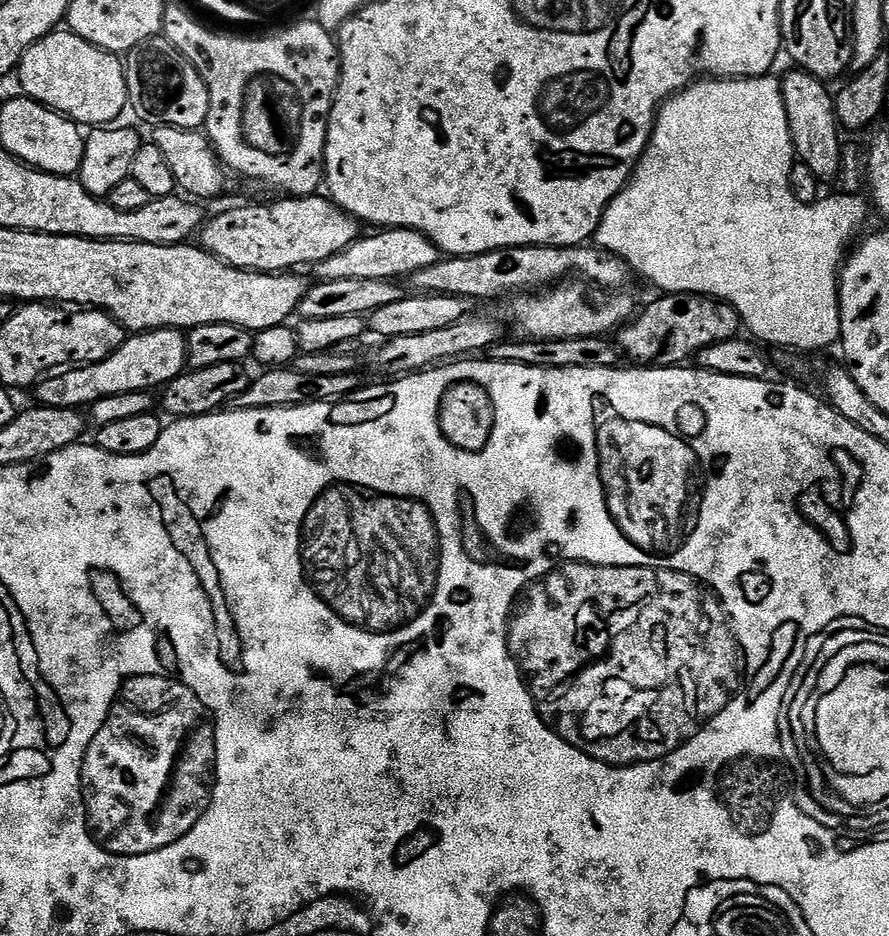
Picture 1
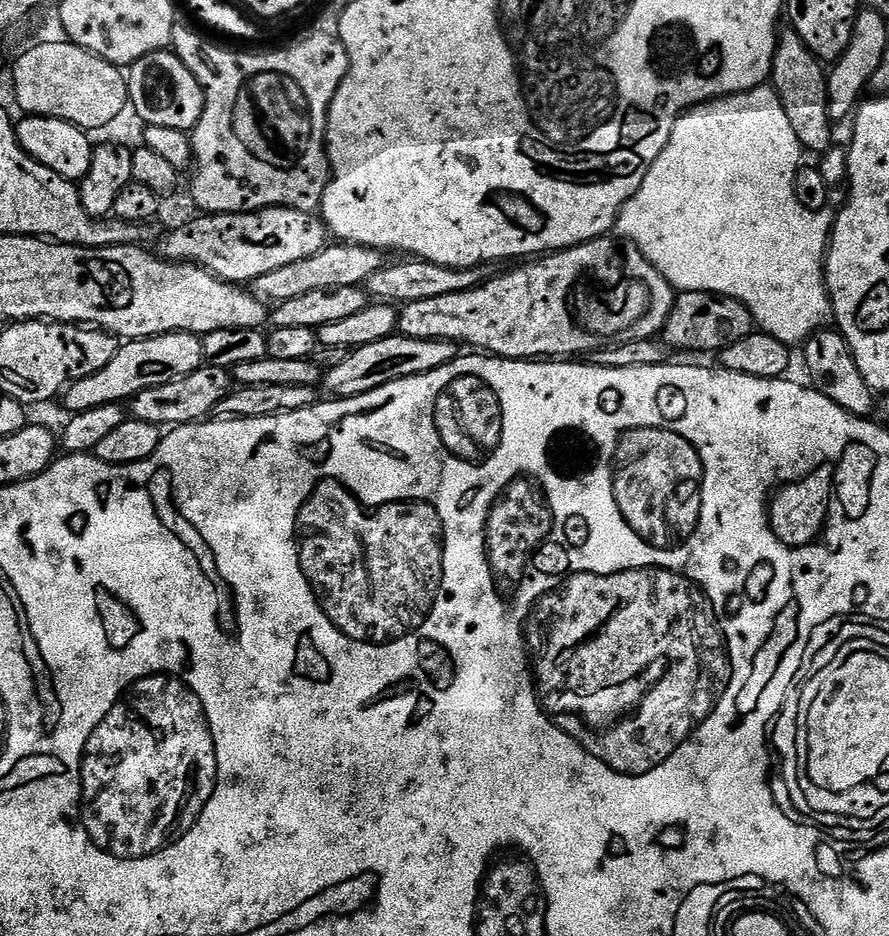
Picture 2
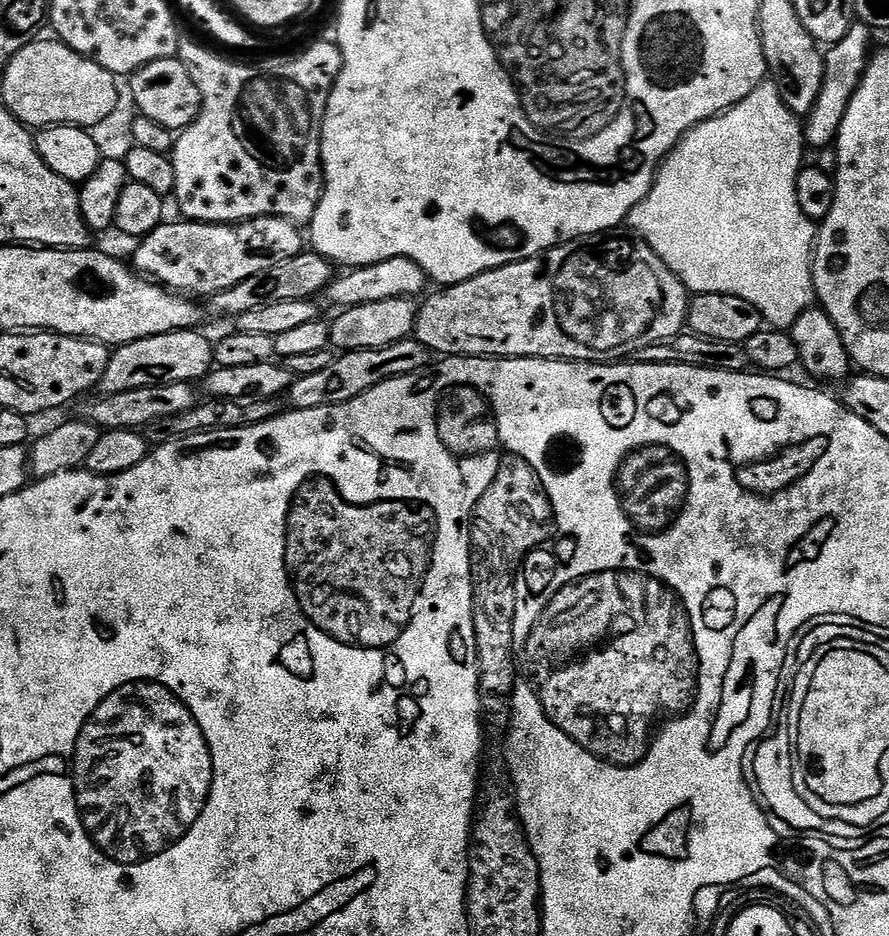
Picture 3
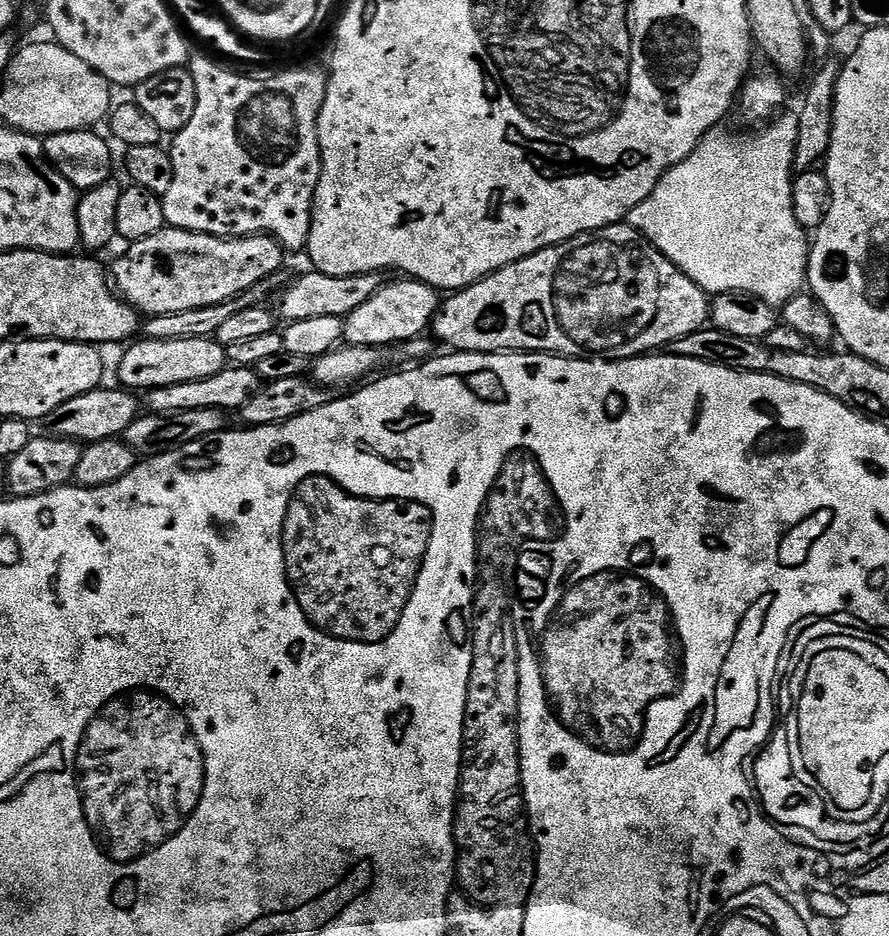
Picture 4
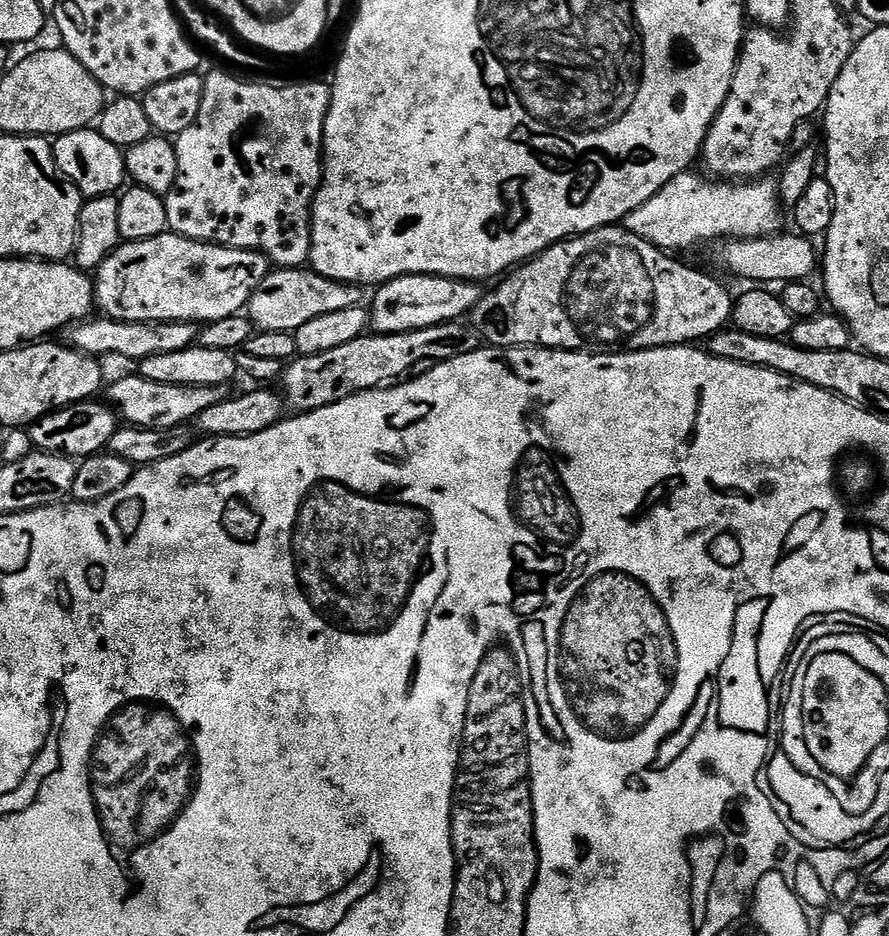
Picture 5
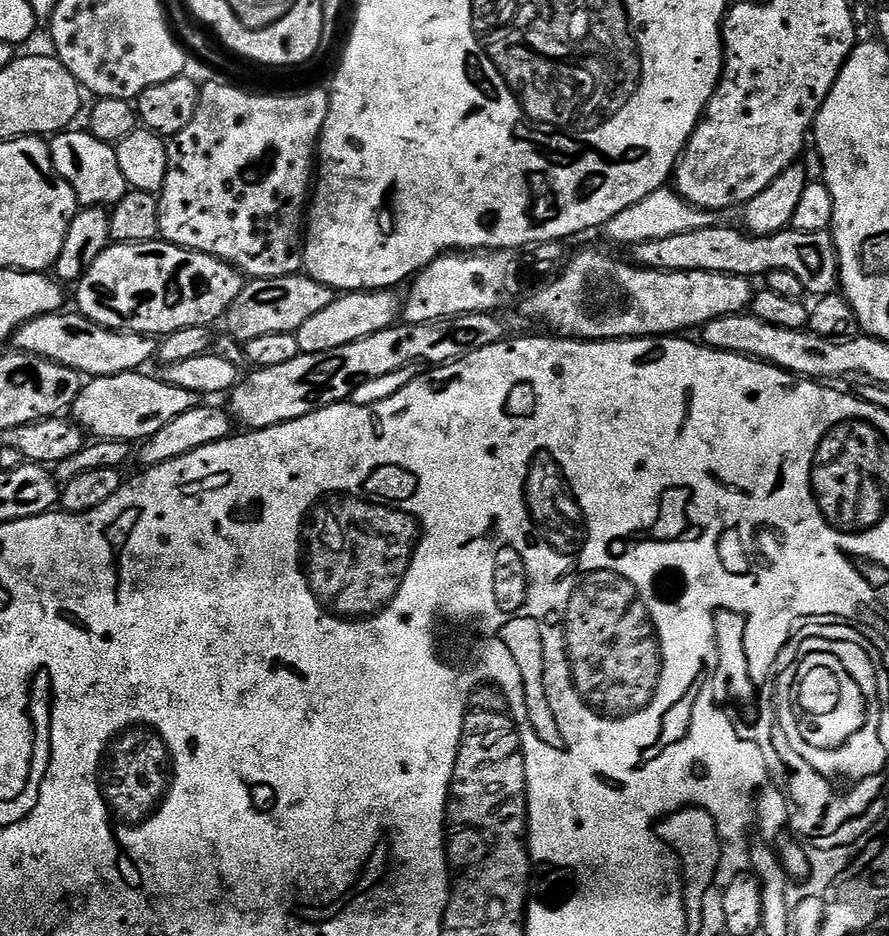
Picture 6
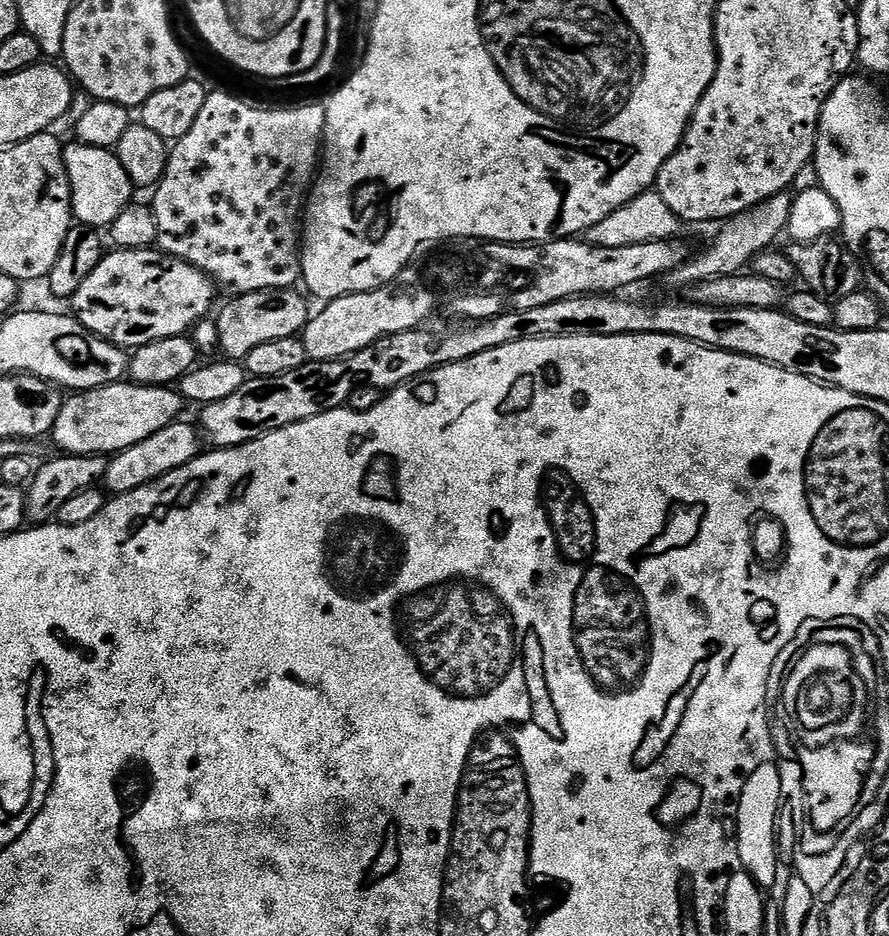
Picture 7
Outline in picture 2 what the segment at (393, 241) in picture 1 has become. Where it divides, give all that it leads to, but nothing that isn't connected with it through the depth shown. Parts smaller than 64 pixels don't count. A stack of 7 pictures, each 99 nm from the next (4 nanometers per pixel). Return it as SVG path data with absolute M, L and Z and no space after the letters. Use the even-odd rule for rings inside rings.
M332 242L318 250L318 254L310 254L310 258L301 258L298 262L290 262L290 266L270 270L270 274L254 278L250 282L250 291L258 299L277 305L290 298L299 298L301 294L310 294L313 290L334 290L341 286L358 288L367 285L370 274L378 274L378 270L385 263L385 257L379 248Z

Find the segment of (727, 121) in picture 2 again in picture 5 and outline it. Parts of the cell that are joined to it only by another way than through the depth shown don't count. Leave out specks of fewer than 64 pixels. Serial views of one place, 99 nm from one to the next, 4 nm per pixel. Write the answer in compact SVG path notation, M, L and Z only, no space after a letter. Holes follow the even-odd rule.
M689 170L676 176L654 198L650 198L638 210L634 210L622 222L623 227L629 228L638 238L650 242L655 248L673 250L672 248L692 248L695 244L707 245L721 238L758 238L773 235L781 227L778 188L768 178L756 178L751 182L713 182L703 175L695 176L695 171Z

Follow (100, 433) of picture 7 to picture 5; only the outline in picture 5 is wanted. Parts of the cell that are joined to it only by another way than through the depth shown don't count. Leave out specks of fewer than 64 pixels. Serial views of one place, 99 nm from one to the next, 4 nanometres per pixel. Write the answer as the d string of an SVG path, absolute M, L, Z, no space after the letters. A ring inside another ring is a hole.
M139 374L124 376L107 385L107 403L125 425L133 428L179 428L195 421L202 410L222 402L226 398L223 387L178 386L166 382L150 382Z

